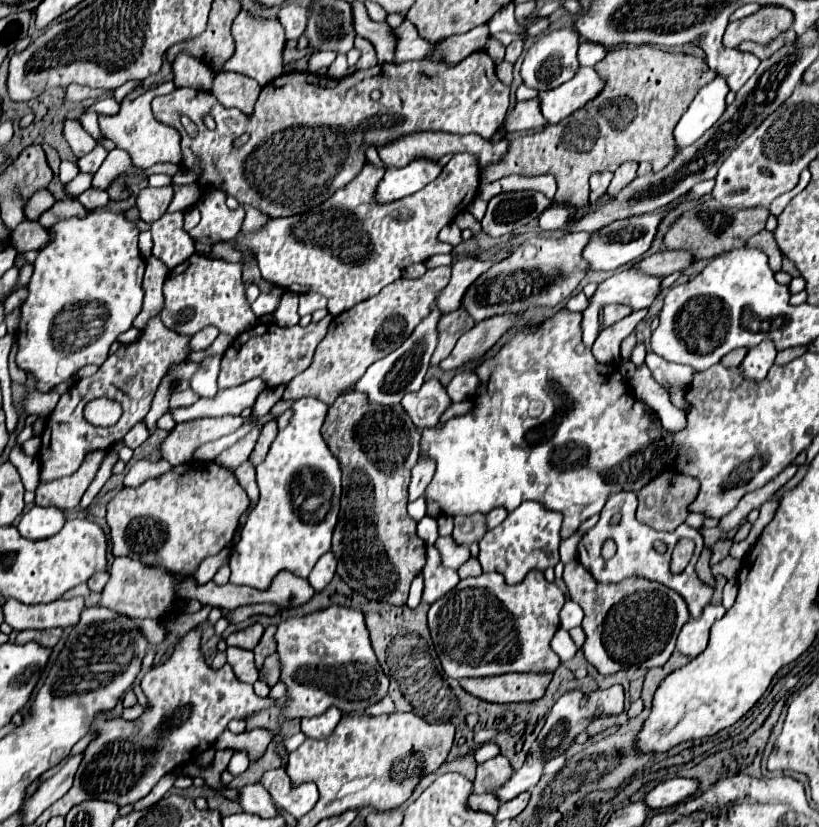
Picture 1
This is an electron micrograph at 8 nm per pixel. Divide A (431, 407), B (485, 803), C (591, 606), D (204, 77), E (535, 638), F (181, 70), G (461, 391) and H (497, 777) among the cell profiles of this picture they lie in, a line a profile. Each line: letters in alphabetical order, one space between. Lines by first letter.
A
B
C
D F
E
G
H

